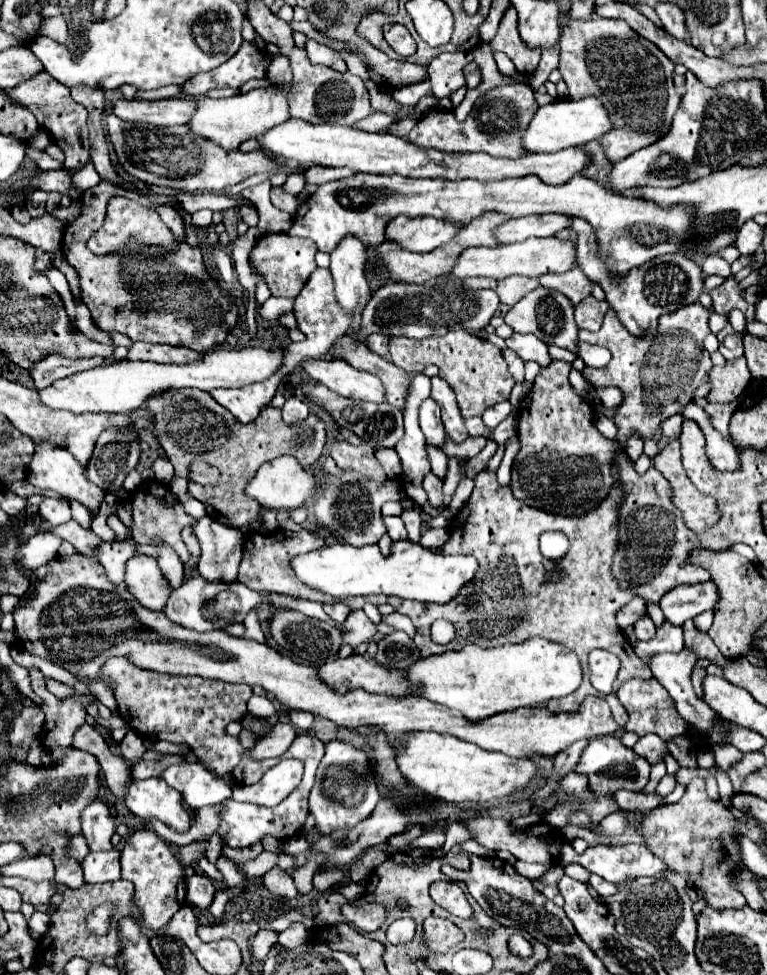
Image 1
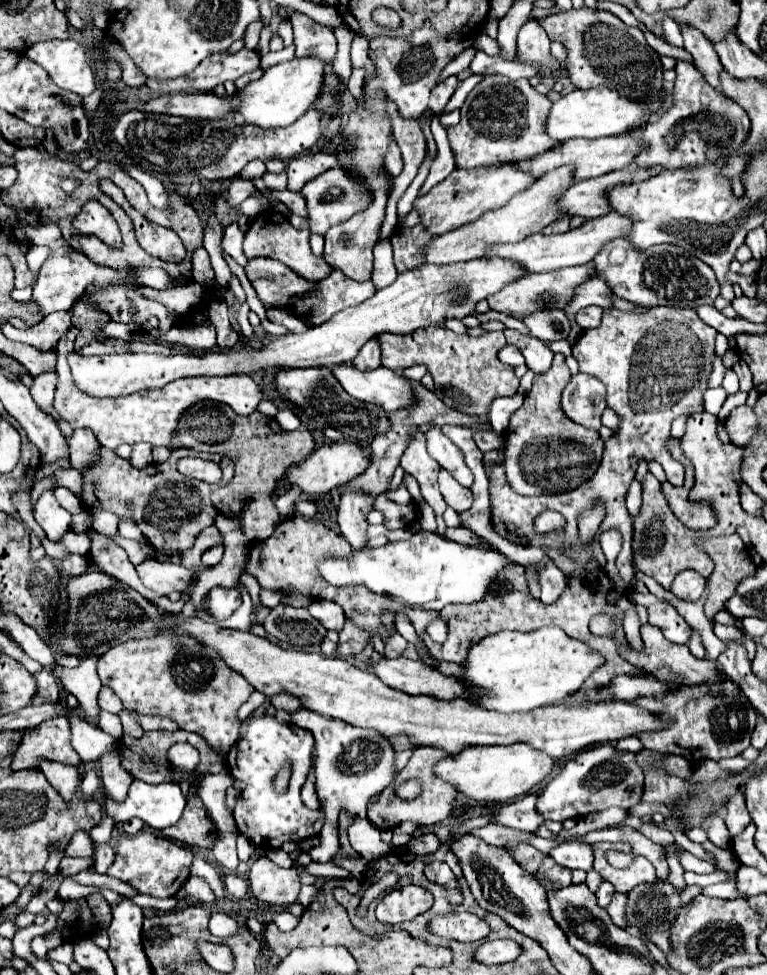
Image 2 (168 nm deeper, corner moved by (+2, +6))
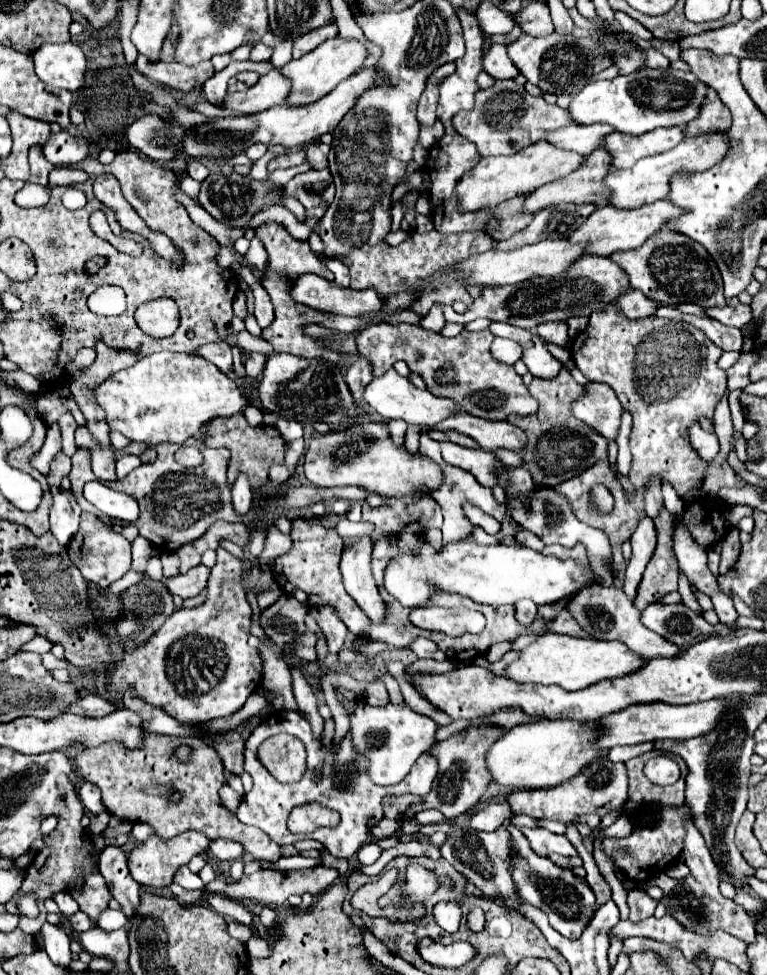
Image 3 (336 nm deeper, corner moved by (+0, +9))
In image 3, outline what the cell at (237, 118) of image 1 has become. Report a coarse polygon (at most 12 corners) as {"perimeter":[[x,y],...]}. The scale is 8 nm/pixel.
{"perimeter":[[324,41],[280,69],[286,105],[310,105],[366,59],[358,41]]}

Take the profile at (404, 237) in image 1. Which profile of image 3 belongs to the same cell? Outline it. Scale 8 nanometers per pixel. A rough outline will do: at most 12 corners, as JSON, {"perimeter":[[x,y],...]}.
{"perimeter":[[546,141],[484,157],[456,185],[462,213],[566,177],[582,155]]}

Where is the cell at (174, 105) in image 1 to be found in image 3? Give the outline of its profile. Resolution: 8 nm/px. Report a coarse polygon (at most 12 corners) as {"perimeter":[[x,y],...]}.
{"perimeter":[[278,69],[244,93],[228,93],[222,109],[260,113],[280,105],[290,81]]}

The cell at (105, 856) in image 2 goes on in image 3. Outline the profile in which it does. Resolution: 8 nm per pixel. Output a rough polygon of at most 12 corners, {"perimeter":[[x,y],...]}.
{"perimeter":[[108,845],[98,869],[124,915],[140,907],[140,885],[132,881],[126,855]]}

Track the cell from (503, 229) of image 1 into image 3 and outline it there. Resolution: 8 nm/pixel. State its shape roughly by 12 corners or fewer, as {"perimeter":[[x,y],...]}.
{"perimeter":[[724,133],[686,139],[610,171],[610,205],[668,197],[676,171],[704,171],[728,151]]}

